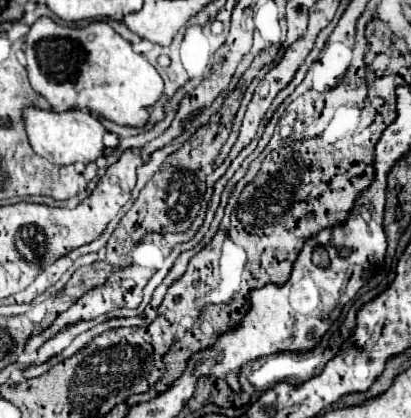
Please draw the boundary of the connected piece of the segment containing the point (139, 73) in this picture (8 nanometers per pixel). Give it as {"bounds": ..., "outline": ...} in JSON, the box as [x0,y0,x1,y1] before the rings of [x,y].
{"bounds":[24,17,164,127],"outline":[[[42,17],[32,25],[24,45],[32,89],[40,93],[56,113],[88,107],[86,111],[116,125],[144,127],[150,121],[150,109],[164,95],[164,79],[160,73],[142,55],[134,53],[132,45],[108,23],[96,21],[88,27],[66,27]]]}

